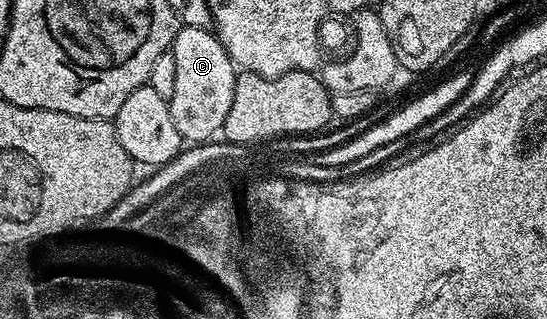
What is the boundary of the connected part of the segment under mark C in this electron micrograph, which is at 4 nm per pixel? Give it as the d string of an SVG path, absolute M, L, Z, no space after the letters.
M183 25L180 28L169 52L173 55L173 59L177 59L176 85L174 85L173 95L169 99L173 123L177 123L177 131L187 143L210 142L212 139L218 138L223 131L225 115L229 115L229 107L233 107L233 91L237 76L235 62L231 60L226 47L221 44L218 36L210 28L202 29L192 25Z

